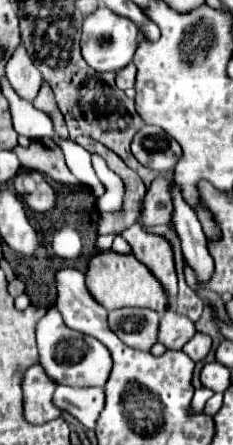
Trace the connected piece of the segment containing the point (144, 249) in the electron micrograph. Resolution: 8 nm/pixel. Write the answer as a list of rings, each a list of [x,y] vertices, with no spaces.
[[[141,223],[131,225],[121,235],[133,247],[135,257],[143,261],[151,269],[151,273],[163,283],[169,303],[173,305],[173,299],[177,297],[177,273],[173,261],[173,247],[167,237],[145,231]]]

